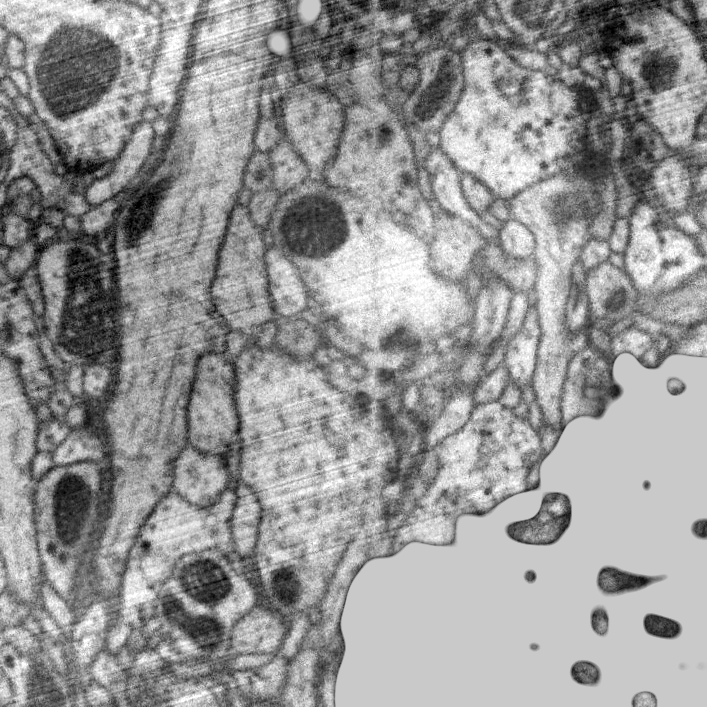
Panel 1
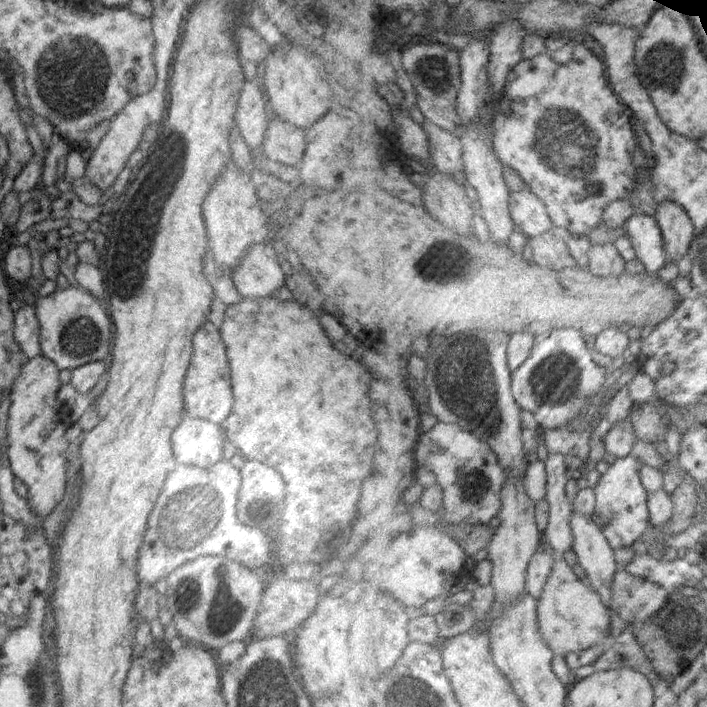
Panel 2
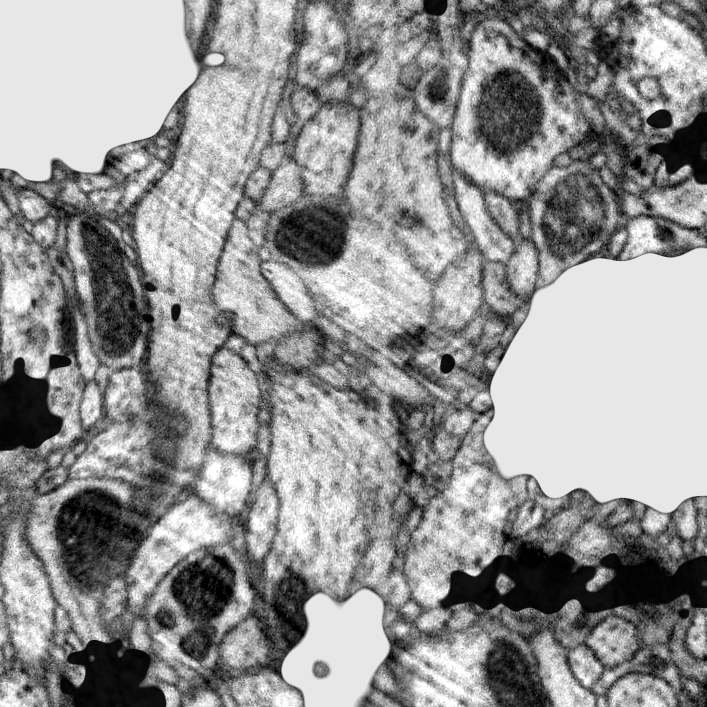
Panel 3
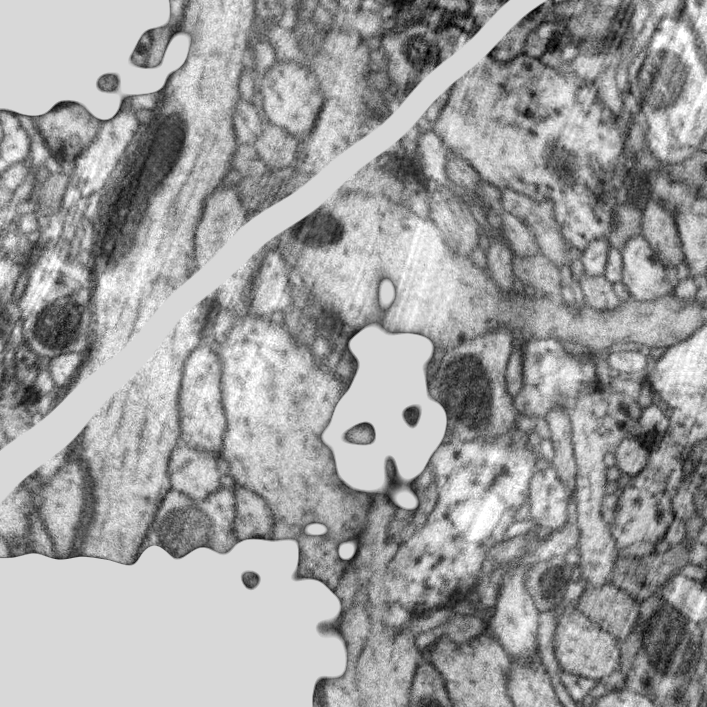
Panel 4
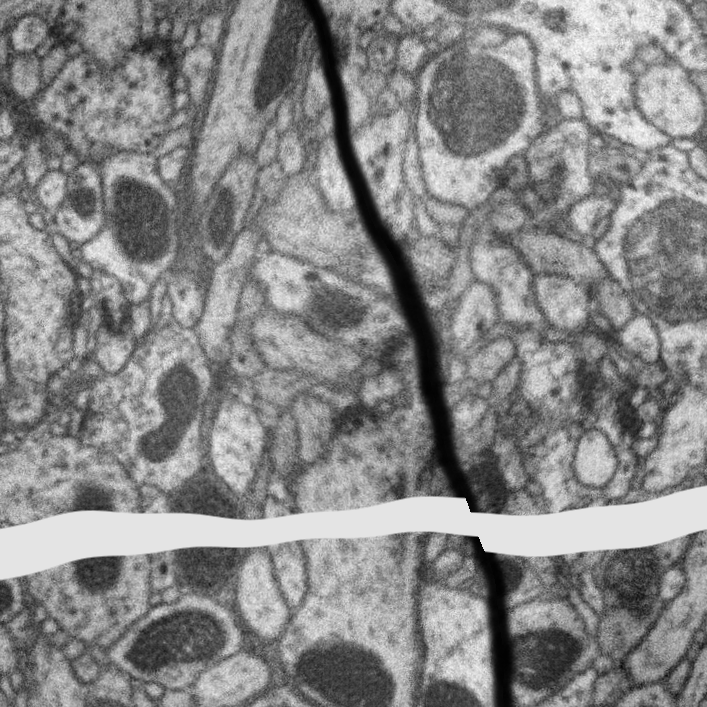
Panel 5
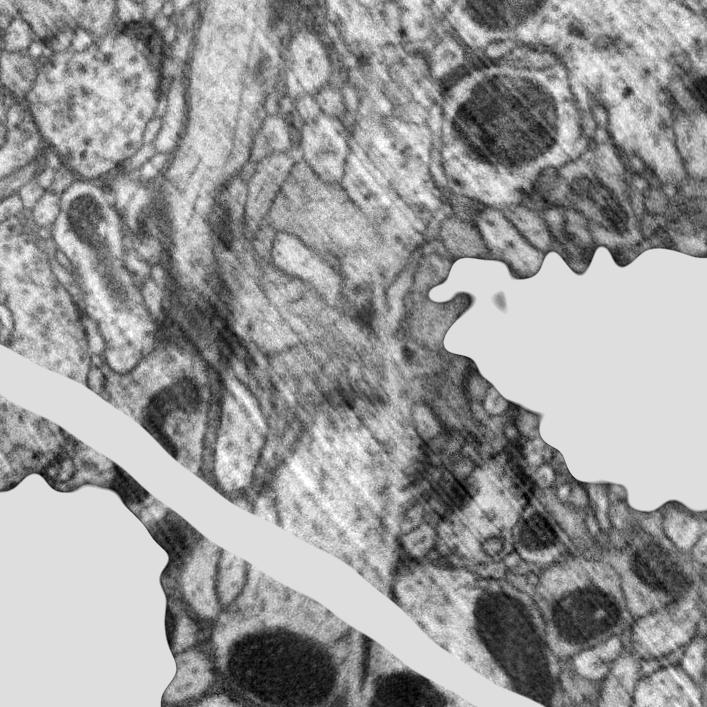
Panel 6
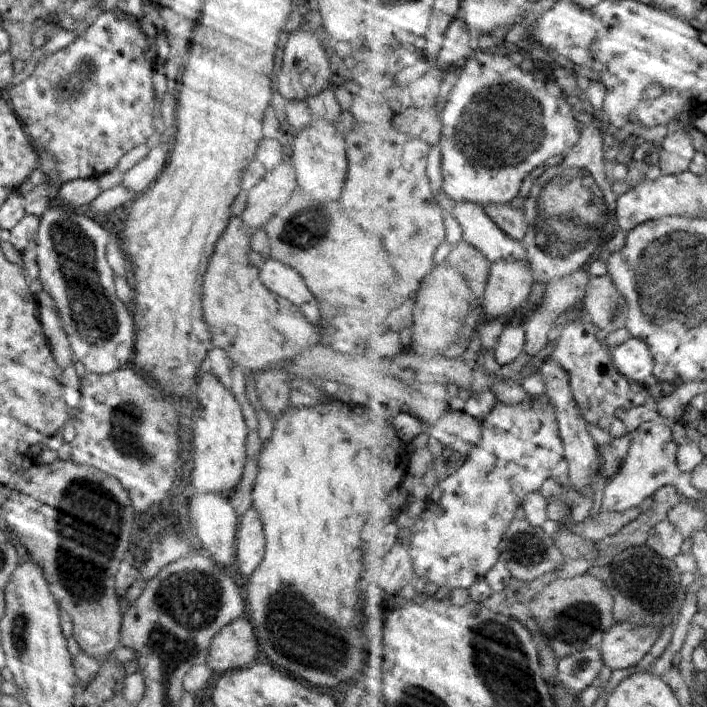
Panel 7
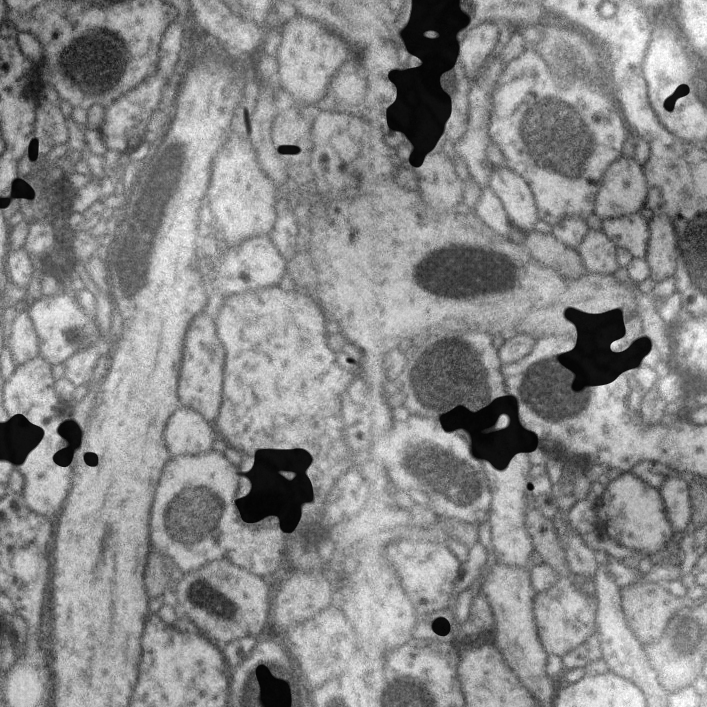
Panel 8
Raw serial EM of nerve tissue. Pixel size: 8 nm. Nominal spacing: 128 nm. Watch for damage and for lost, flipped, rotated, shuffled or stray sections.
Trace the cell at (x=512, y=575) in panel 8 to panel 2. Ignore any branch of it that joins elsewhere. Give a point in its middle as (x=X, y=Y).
(x=519, y=648)

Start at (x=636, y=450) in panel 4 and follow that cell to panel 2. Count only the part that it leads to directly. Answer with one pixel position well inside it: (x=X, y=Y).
(x=621, y=441)

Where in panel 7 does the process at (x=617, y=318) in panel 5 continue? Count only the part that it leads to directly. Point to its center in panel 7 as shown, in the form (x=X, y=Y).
(x=605, y=306)

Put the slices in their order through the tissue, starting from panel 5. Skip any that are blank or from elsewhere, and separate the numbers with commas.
5, 6, 7, 3, 1, 4, 2, 8

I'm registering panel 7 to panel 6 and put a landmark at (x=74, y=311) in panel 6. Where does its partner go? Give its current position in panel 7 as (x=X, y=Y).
(x=48, y=319)

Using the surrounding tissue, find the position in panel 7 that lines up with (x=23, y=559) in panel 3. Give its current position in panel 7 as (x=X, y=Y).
(x=21, y=554)

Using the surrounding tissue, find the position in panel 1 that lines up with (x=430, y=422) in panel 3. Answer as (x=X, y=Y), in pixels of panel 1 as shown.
(x=426, y=417)

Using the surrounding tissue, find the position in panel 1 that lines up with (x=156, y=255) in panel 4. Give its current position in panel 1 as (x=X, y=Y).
(x=171, y=263)

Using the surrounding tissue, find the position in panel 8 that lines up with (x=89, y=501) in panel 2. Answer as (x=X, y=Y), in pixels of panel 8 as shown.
(x=88, y=494)

